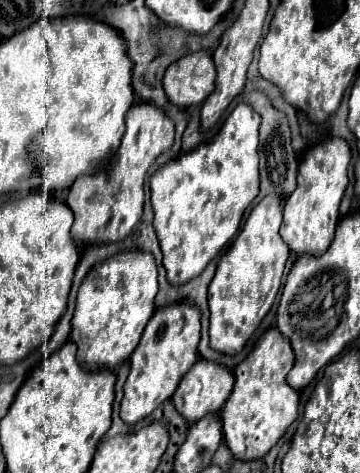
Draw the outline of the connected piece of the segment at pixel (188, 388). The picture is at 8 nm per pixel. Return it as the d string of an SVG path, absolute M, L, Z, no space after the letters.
M200 358L180 380L180 384L172 396L172 402L174 402L174 408L186 418L186 422L194 424L206 414L220 412L220 408L224 406L224 402L228 400L228 396L232 392L232 386L234 386L234 374L226 366Z

